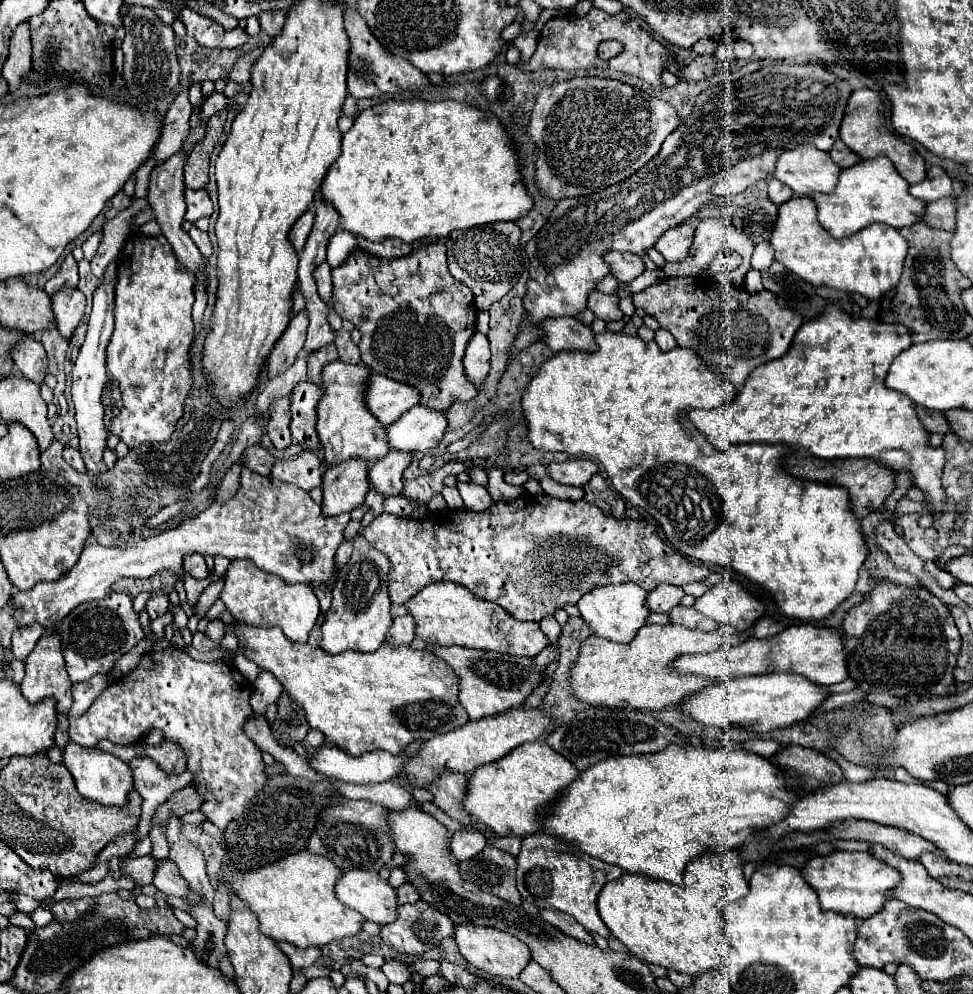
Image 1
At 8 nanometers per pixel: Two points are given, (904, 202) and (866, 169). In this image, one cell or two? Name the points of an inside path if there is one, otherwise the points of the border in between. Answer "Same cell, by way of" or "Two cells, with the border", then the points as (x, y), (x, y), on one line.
Same cell, by way of (896, 202)

